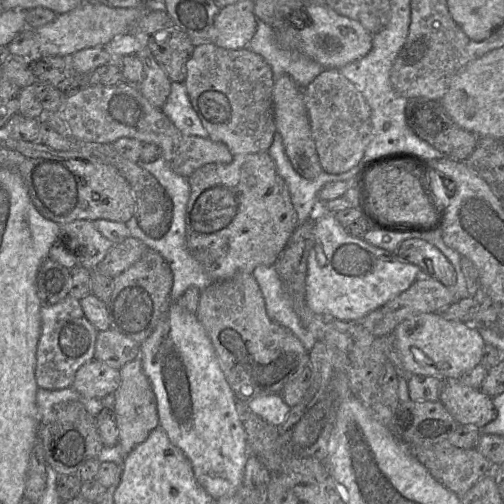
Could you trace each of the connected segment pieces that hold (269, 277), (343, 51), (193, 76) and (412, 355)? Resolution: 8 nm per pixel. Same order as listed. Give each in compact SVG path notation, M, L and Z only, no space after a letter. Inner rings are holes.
M260 265L251 274L260 287L269 318L290 330L309 352L317 340L303 326L275 267Z
M304 3L305 20L300 10L288 12L282 20L282 27L276 28L277 42L282 49L303 55L320 64L324 69L340 69L360 60L372 47L372 36L360 23L339 15L326 4Z
M214 43L196 44L186 63L184 84L210 140L225 144L234 156L268 152L276 133L274 77L262 56L247 48L229 50Z
M425 313L399 324L393 331L396 349L404 372L409 375L432 376L440 381L459 378L481 362L485 342L471 324L448 320L440 313Z

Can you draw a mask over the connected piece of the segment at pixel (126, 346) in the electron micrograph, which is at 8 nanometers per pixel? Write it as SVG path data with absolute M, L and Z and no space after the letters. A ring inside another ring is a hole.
M114 329L97 334L94 358L120 370L140 355L140 344Z

